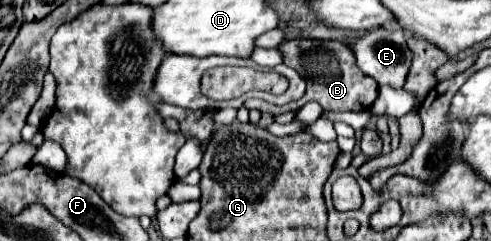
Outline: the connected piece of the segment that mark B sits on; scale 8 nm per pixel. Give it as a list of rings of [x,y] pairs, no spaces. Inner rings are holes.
[[[295,39],[279,45],[283,53],[283,63],[299,71],[299,75],[307,83],[307,91],[301,99],[301,105],[307,101],[317,101],[325,111],[365,111],[377,99],[377,83],[369,79],[355,63],[353,51],[339,41],[317,41],[317,39]],[[329,51],[337,65],[329,63],[325,57]]]

